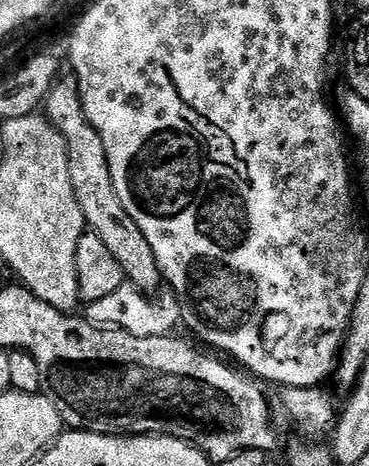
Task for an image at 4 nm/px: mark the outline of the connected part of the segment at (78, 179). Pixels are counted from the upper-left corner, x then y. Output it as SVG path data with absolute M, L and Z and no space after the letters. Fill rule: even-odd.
M58 78L53 88L49 90L48 97L45 98L43 115L65 138L71 189L75 189L75 201L79 201L79 209L83 209L86 228L97 235L99 241L103 241L103 245L107 245L107 250L115 256L115 261L119 261L126 280L132 286L146 293L162 290L163 280L159 265L155 261L155 253L151 253L151 245L147 245L147 237L143 237L143 229L135 225L131 213L123 209L123 201L119 201L119 193L115 193L115 181L111 181L111 169L107 161L107 153L103 149L103 141L97 130L87 121L76 79Z

